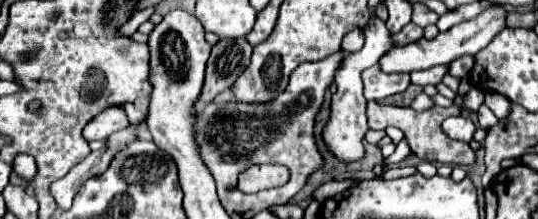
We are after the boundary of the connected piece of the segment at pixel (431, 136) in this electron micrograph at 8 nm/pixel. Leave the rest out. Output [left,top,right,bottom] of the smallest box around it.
[367,101,475,165]

